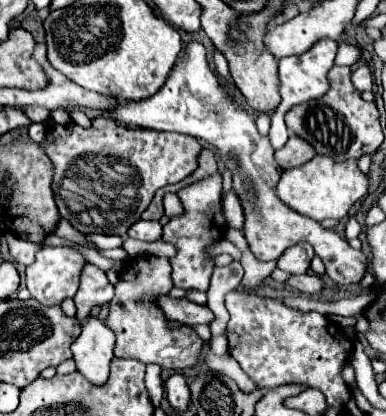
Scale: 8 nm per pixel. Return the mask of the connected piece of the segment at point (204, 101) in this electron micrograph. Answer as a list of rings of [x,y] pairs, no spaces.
[[[191,42],[187,46],[187,54],[189,58],[171,70],[165,86],[155,96],[139,102],[117,102],[113,108],[105,110],[105,116],[119,124],[181,132],[199,136],[213,144],[219,150],[223,164],[233,172],[233,188],[239,194],[245,212],[243,234],[257,260],[277,260],[285,248],[305,240],[323,260],[326,274],[335,284],[359,284],[367,272],[367,256],[361,250],[351,248],[349,242],[339,238],[337,232],[321,228],[319,222],[293,212],[277,200],[275,184],[279,180],[281,166],[273,158],[269,138],[259,136],[255,120],[247,114],[247,110],[225,96],[219,76],[207,64],[203,44]]]

